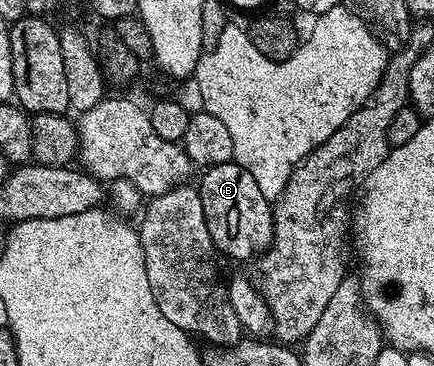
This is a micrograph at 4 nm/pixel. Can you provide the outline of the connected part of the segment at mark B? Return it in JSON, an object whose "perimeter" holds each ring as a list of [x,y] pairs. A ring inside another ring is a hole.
{"perimeter":[[[236,161],[207,167],[198,181],[202,212],[206,216],[206,228],[212,237],[212,245],[221,255],[244,262],[255,259],[267,250],[272,242],[272,207],[255,182]]]}

